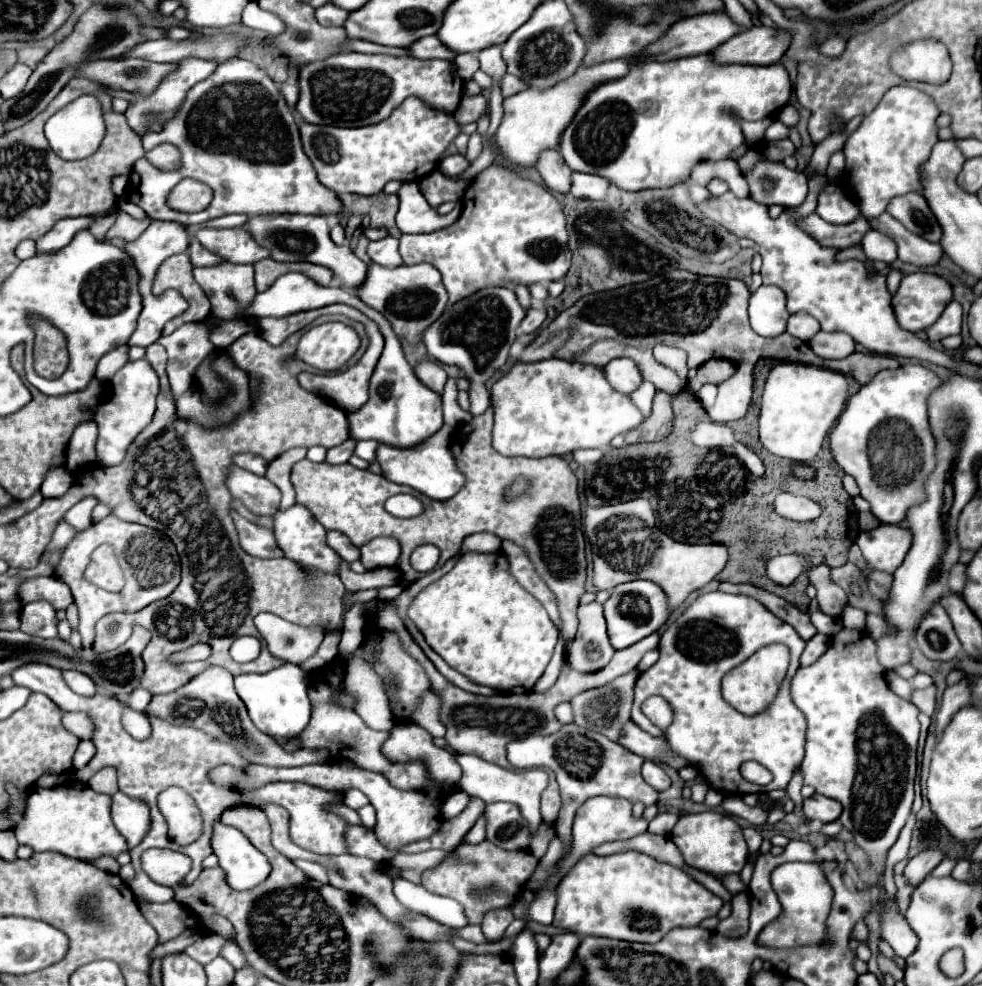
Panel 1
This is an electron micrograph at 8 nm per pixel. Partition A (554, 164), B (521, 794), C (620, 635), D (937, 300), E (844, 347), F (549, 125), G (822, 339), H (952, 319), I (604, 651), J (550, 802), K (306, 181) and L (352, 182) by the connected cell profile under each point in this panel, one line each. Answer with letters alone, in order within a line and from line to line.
A
B
C
D
E G
F
H
I
J
K
L

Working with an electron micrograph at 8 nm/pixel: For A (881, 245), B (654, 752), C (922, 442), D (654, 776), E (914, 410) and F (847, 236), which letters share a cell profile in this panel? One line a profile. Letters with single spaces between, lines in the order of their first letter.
A
B
C E
D
F

